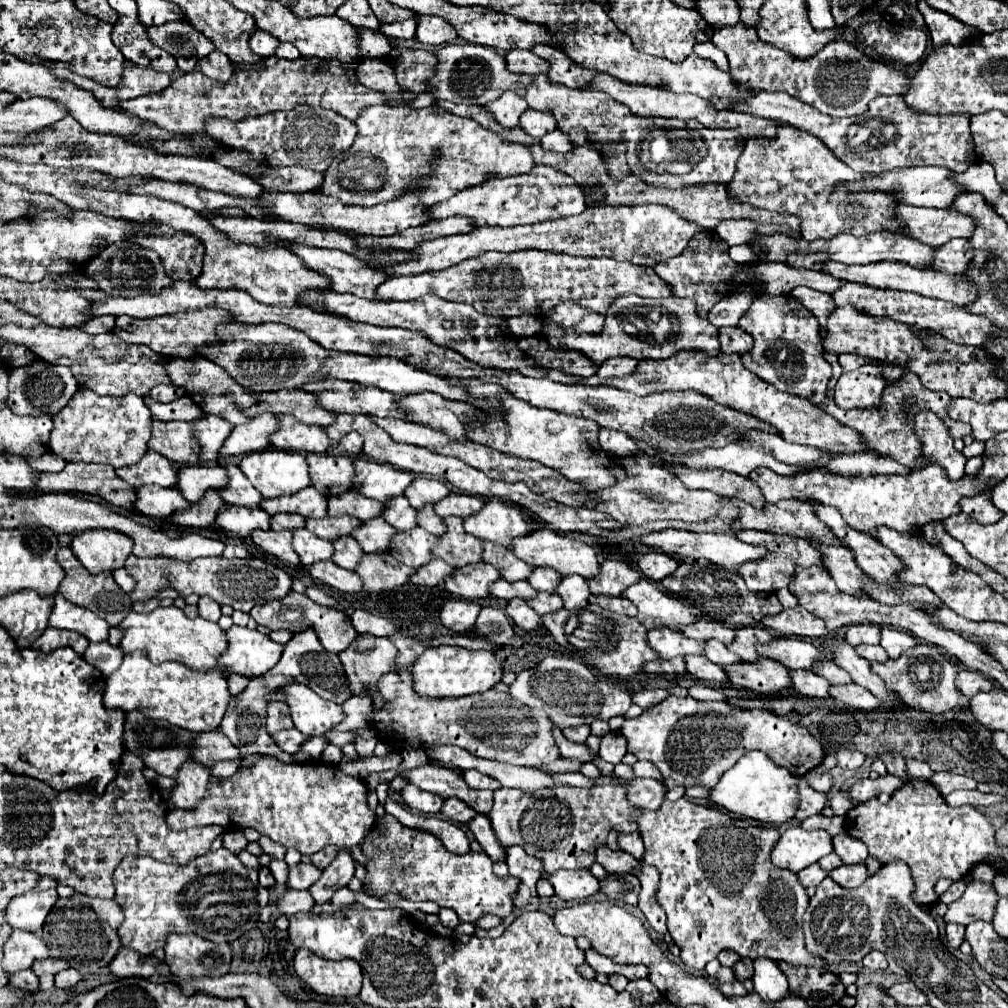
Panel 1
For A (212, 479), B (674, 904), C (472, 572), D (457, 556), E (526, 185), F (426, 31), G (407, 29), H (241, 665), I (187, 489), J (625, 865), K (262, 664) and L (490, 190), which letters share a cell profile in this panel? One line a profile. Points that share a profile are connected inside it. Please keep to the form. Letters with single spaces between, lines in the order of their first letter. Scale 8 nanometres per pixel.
A I
B
C
D
E L
F
G
H K
J

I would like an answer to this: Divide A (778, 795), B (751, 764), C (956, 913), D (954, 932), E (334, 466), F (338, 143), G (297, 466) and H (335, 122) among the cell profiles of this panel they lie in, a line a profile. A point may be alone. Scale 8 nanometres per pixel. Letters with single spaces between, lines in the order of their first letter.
A B
C
D
E
F H
G

